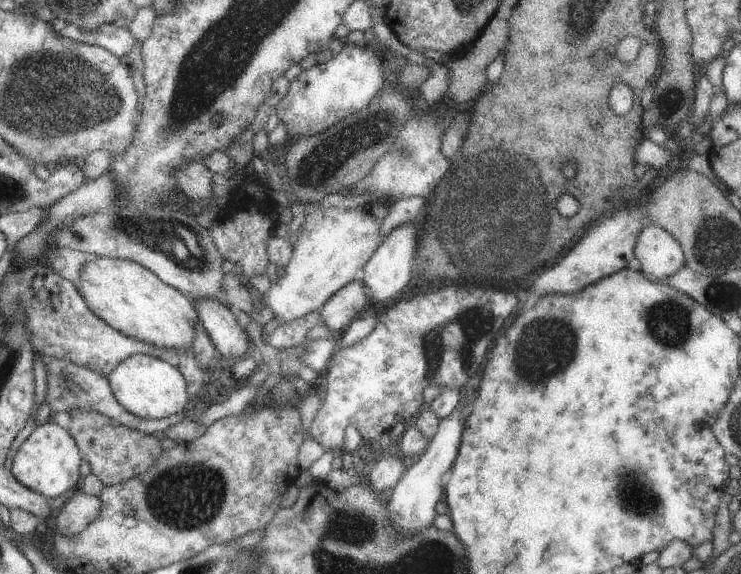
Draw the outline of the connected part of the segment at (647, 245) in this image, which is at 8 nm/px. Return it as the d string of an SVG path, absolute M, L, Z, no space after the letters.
M643 225L637 234L633 256L645 277L663 280L684 265L680 244L659 226Z

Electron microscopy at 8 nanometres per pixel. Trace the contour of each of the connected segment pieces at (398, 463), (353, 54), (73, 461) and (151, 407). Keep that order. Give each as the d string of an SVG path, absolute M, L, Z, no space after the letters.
M386 452L377 458L373 466L367 469L366 478L371 490L383 492L392 487L403 474L402 457L395 452Z
M346 43L328 61L318 62L307 70L301 69L294 80L289 81L287 92L274 108L277 122L287 128L287 141L301 139L303 134L307 134L307 132L310 135L325 132L327 128L331 128L333 124L337 124L345 116L363 108L386 84L386 74L381 68L381 64L379 56L375 55L366 44Z
M50 421L39 426L19 444L13 460L11 474L22 487L27 488L45 498L55 498L71 487L77 487L81 481L79 464L81 455L71 435L56 423Z
M150 354L127 356L106 377L117 404L139 418L162 419L186 409L192 401L187 395L187 384L181 373L172 364Z

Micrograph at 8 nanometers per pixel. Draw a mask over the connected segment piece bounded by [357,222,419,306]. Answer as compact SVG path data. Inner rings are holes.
M407 222L403 226L393 228L385 236L379 248L375 249L371 258L363 264L357 279L363 284L363 288L367 288L365 292L369 296L369 304L371 306L381 304L381 302L397 296L403 290L403 286L411 280L415 270L414 260L415 250L417 250L417 236L419 236L419 226L413 224L413 222Z

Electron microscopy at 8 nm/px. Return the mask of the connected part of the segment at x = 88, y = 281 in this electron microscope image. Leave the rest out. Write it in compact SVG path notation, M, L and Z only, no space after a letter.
M95 255L82 262L74 284L85 306L113 330L155 348L192 350L193 325L199 324L193 299L163 284L147 268L131 260Z

